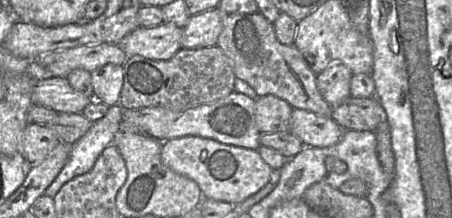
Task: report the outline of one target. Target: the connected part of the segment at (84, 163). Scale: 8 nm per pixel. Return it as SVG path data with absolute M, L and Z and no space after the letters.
M114 105L109 107L103 118L93 122L89 130L71 145L67 163L46 189L45 194L54 198L64 184L76 176L89 172L104 149L114 142L122 119L123 108Z

